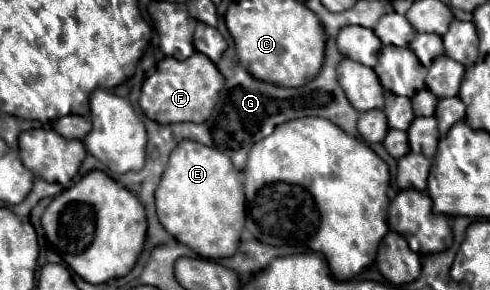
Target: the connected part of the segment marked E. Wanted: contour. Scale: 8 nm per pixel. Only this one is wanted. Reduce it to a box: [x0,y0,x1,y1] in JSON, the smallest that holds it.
[155,140,245,260]

